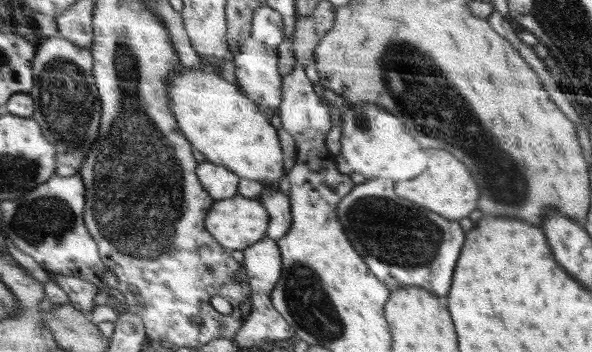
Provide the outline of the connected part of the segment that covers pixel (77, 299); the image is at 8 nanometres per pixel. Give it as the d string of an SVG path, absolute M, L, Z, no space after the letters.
M54 276L52 279L62 291L68 295L68 301L71 306L80 309L83 313L93 311L94 297L100 291L97 285L89 281L82 281L78 277L72 276Z

